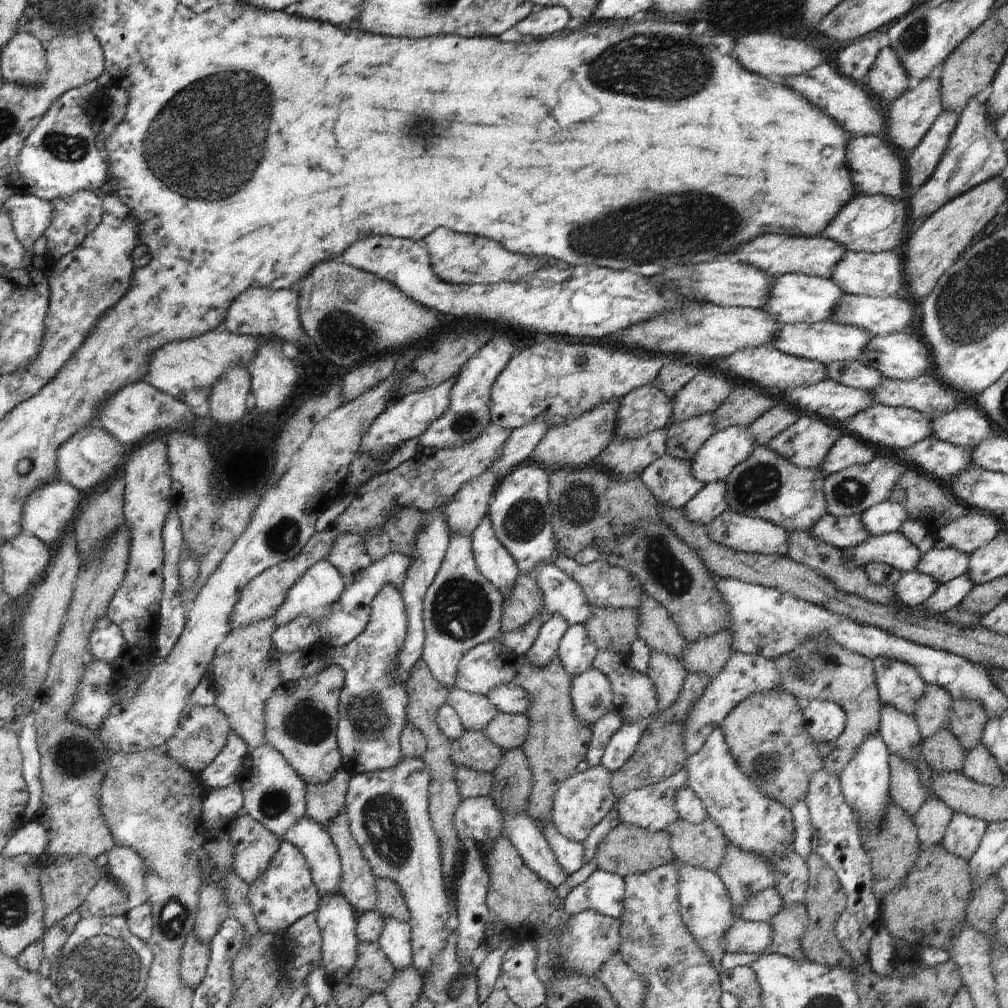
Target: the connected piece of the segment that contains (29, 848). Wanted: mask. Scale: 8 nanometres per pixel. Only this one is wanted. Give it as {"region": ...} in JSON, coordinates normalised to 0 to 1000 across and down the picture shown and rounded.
{"region":[[[32,813],[16,823],[14,829],[8,833],[2,849],[12,851],[26,847],[42,852],[46,841],[48,841],[48,827],[38,815]]]}

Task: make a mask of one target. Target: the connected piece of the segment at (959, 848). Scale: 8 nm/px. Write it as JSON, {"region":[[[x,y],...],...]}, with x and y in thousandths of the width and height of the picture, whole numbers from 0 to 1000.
{"region":[[[946,807],[934,838],[946,849],[960,854],[968,845],[979,822],[980,815],[972,812]]]}

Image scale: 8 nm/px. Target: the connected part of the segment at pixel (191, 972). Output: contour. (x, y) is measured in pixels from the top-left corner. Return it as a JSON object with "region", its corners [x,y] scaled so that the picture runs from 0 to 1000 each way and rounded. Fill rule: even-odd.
{"region":[[[192,926],[188,927],[180,941],[179,970],[190,982],[194,981],[202,971],[207,954],[208,938],[200,937]]]}

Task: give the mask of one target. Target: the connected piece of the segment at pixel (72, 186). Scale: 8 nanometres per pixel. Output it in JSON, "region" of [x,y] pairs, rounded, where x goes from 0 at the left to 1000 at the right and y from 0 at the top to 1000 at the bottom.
{"region":[[[92,80],[67,89],[42,115],[18,153],[14,170],[18,179],[12,184],[17,191],[52,199],[65,196],[77,188],[92,189],[103,185],[108,167],[100,155],[98,136],[91,131],[91,121],[86,114],[89,98],[98,88],[97,81]]]}

